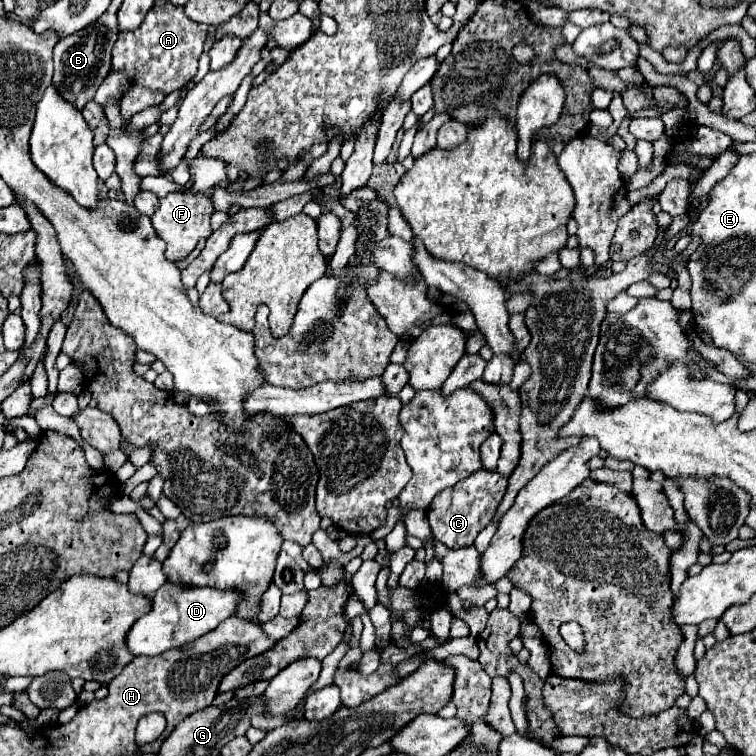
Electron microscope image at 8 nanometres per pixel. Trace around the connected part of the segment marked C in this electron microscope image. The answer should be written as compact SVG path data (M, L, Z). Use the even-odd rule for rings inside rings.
M481 469L473 473L471 477L453 485L451 489L445 489L443 493L439 493L431 501L431 507L427 511L433 537L445 543L449 549L473 545L479 531L491 523L495 509L499 507L499 501L503 499L503 489L507 489L507 479L501 473L487 473Z

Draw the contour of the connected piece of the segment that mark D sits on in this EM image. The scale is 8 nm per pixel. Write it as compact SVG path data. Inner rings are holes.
M165 583L153 595L153 607L147 615L135 621L127 633L127 647L135 655L161 655L167 649L181 647L213 631L221 621L233 617L237 605L243 601L243 593L237 589L215 589L215 587L193 587Z

